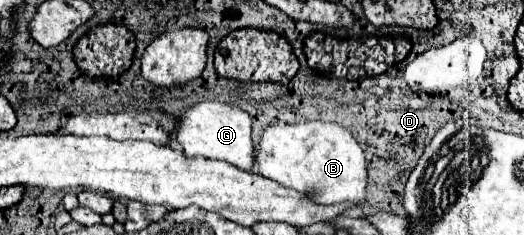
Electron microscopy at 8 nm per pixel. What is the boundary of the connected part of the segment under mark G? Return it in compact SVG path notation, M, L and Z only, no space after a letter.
M204 100L188 106L178 122L176 138L184 148L186 156L204 156L214 160L224 160L238 168L250 170L252 168L252 140L250 128L252 120L246 110L240 106L220 102L220 100Z

